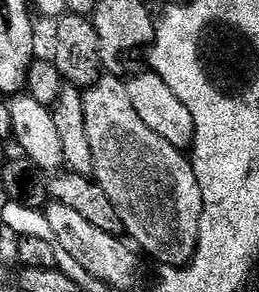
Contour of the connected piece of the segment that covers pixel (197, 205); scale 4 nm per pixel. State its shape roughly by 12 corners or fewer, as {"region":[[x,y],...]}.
{"region":[[123,80],[85,116],[94,181],[167,268],[195,254],[191,159],[145,124]]}

